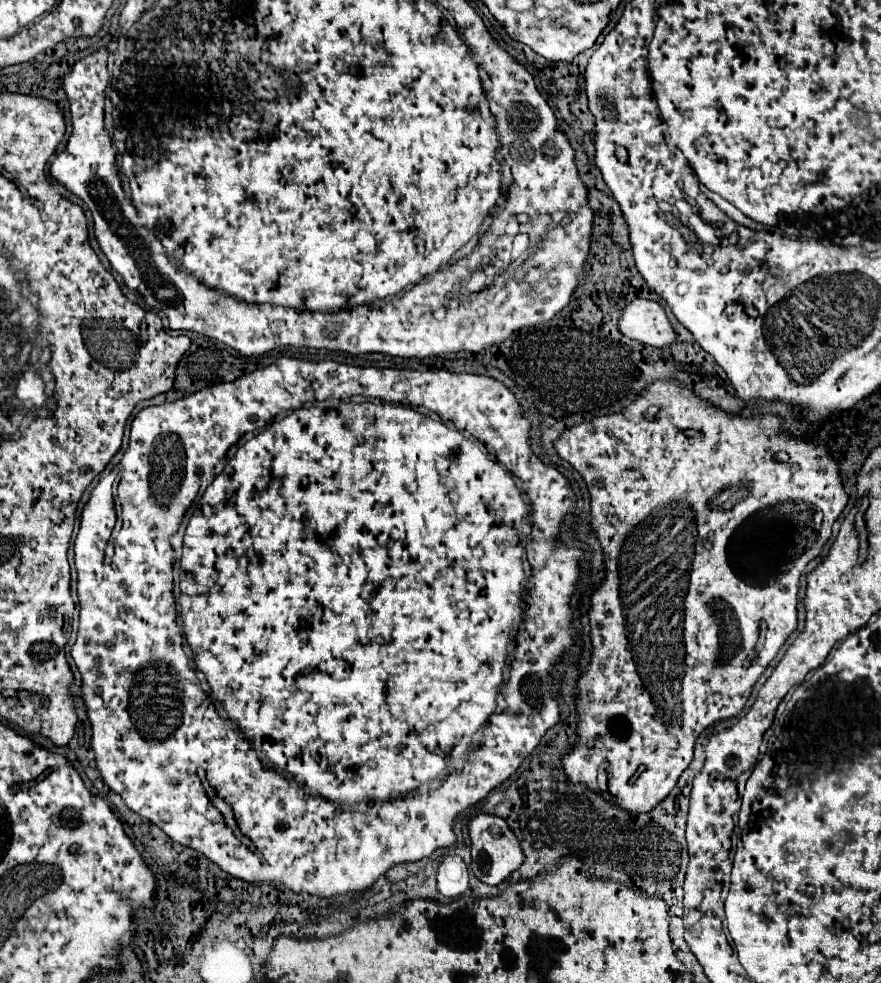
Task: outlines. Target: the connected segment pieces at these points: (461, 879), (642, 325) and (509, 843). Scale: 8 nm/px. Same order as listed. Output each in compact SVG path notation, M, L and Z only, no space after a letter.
M447 856L437 870L437 890L443 896L457 898L467 890L467 866L459 856Z
M635 300L629 304L619 320L619 330L625 336L655 348L673 346L677 340L663 306L653 300Z
M477 814L469 822L469 836L471 836L471 856L473 856L471 868L473 868L475 876L481 882L485 882L485 884L497 886L497 884L505 882L525 862L525 856L523 856L523 848L519 844L519 838L507 826L507 822L503 818L499 818L499 816L493 816L493 814Z

